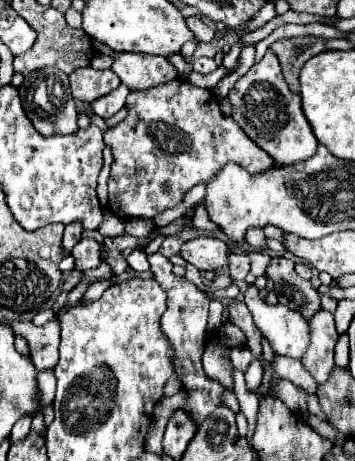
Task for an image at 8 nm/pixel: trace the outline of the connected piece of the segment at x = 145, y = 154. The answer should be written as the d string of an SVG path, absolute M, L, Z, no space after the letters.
M175 79L145 91L131 91L127 95L125 107L129 111L127 117L103 133L103 141L107 147L111 147L113 153L111 175L107 181L109 211L119 219L153 219L157 213L179 205L183 195L193 185L199 181L207 183L209 177L213 177L213 173L225 165L225 161L233 161L249 173L259 173L273 167L273 159L265 155L263 149L257 147L231 117L223 117L219 113L219 99L211 89L195 87L185 79Z

